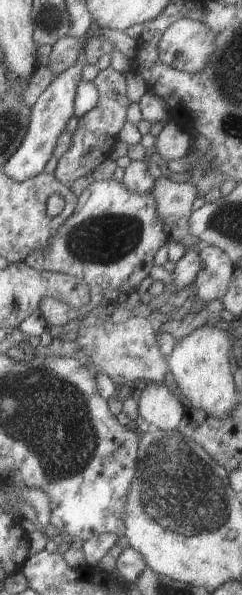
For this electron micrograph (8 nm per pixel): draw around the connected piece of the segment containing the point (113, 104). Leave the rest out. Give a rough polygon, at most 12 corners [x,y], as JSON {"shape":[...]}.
{"shape":[[125,76],[92,80],[93,109],[78,117],[55,175],[66,186],[109,158],[125,123]]}

